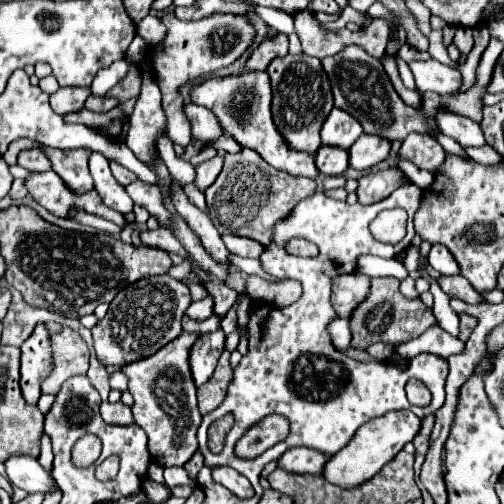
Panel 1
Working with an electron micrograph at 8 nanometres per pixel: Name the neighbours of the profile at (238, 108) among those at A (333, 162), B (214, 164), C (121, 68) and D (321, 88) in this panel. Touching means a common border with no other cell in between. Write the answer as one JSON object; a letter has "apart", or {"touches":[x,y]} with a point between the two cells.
{"A":{"touches":[315,165]},"B":"apart","C":"apart","D":{"touches":[274,122]}}

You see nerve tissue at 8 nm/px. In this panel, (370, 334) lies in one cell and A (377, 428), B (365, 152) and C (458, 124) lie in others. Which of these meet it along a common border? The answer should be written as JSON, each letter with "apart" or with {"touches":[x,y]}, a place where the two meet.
{"A":"apart","B":"apart","C":"apart"}

